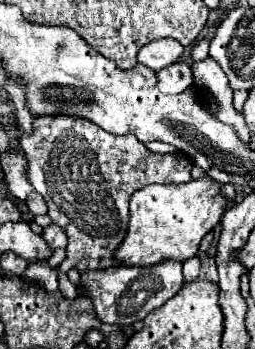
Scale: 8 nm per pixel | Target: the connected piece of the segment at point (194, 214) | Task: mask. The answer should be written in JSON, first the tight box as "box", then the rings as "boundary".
{"box":[116,177,228,267],"boundary":[[[210,177],[192,179],[182,185],[148,185],[134,191],[130,199],[128,235],[116,251],[122,265],[148,267],[166,259],[186,261],[198,253],[198,245],[222,219],[228,199],[222,195],[222,185]]]}

